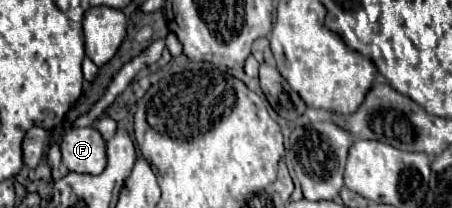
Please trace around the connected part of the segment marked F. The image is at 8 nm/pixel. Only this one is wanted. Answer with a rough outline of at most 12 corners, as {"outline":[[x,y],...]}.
{"outline":[[70,129],[62,139],[68,171],[100,175],[106,143],[98,129]]}

